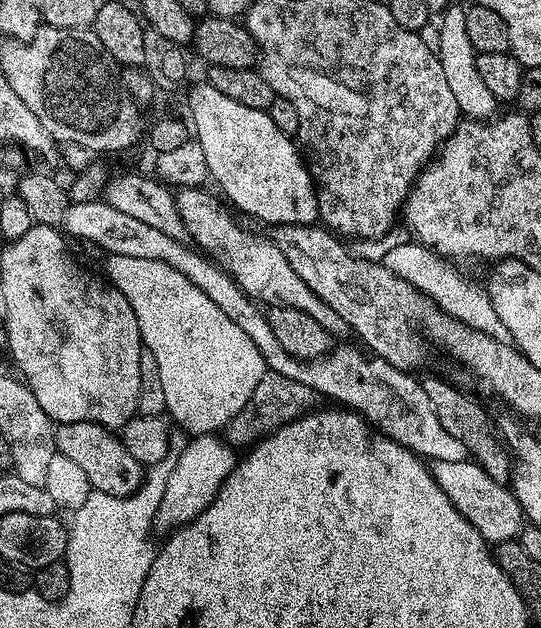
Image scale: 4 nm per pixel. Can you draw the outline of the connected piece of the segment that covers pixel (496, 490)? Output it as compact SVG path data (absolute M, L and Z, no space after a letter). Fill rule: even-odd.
M473 459L464 462L433 461L434 480L448 494L448 498L476 526L476 530L491 545L497 546L505 540L515 539L524 527L524 513L513 491L503 481L492 478Z

